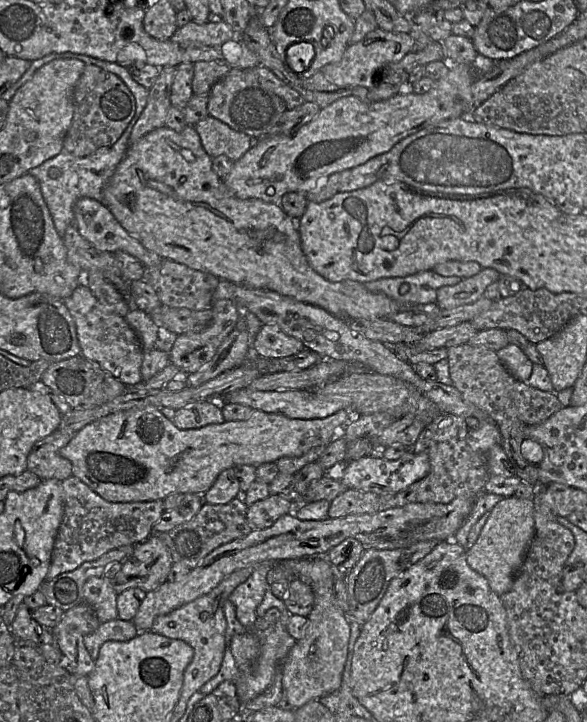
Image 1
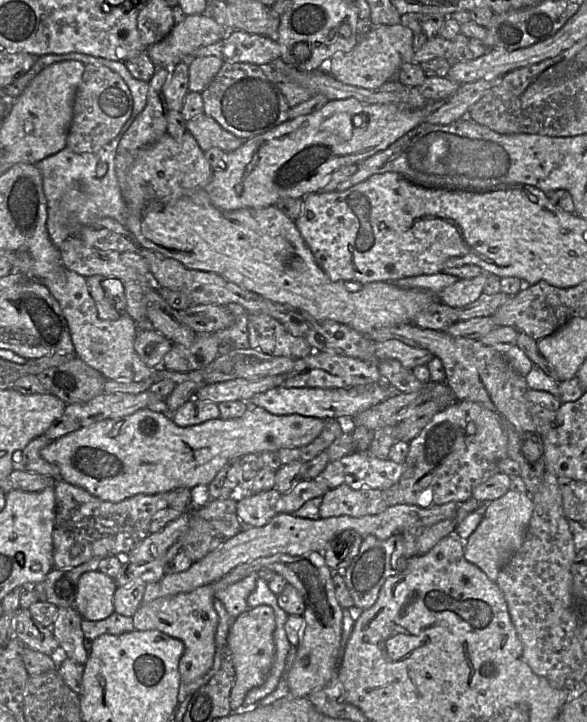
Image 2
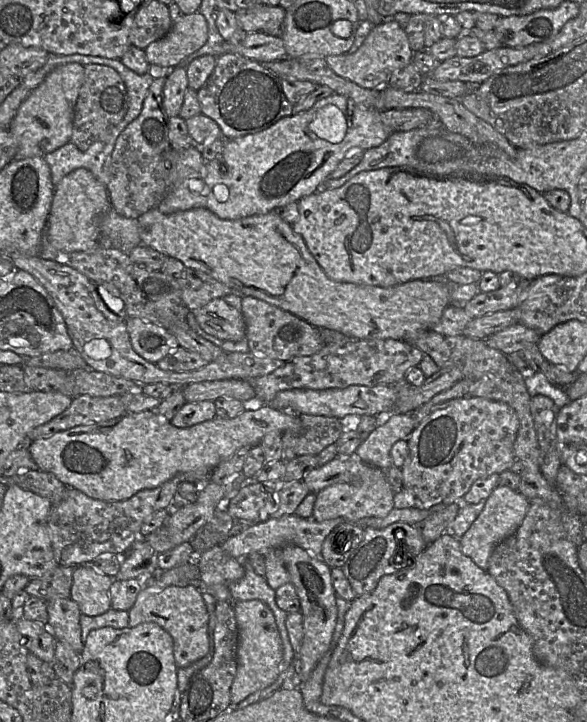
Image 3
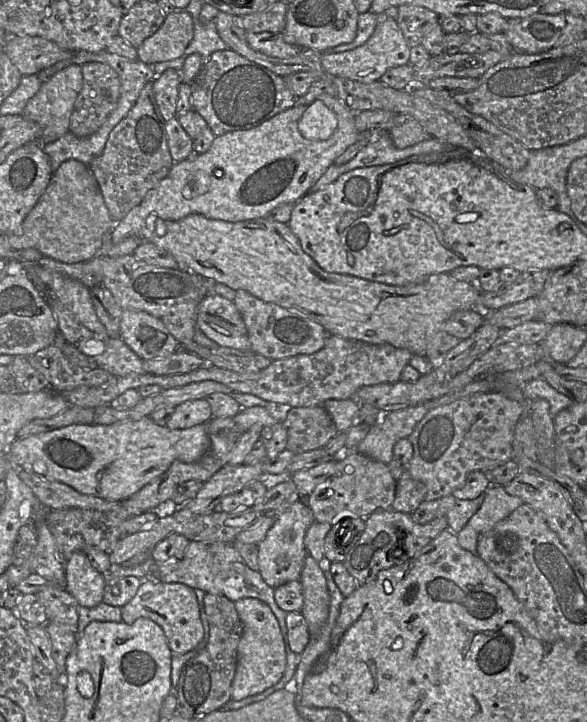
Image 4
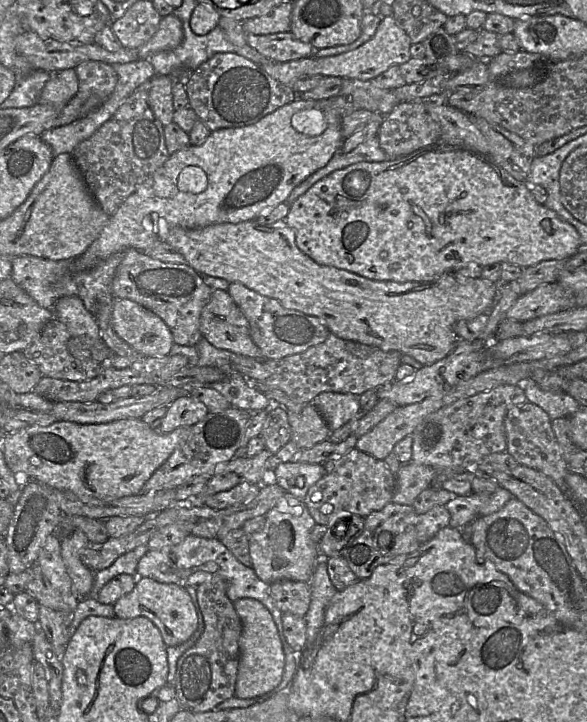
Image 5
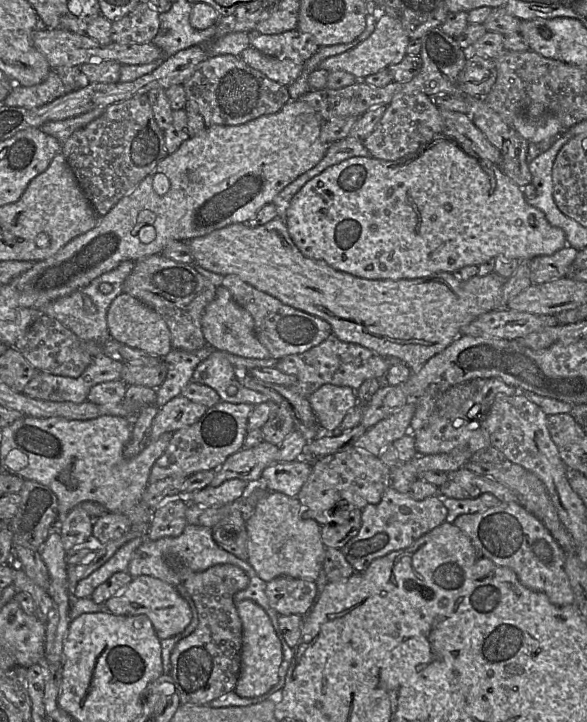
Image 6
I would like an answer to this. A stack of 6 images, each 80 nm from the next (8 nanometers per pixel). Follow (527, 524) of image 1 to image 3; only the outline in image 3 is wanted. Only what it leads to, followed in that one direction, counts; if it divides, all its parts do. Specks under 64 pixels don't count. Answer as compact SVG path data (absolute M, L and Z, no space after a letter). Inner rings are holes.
M497 486L487 498L483 510L471 527L462 537L458 537L462 553L478 567L487 571L492 552L498 544L517 531L527 514L529 505L529 500L519 491L507 486Z

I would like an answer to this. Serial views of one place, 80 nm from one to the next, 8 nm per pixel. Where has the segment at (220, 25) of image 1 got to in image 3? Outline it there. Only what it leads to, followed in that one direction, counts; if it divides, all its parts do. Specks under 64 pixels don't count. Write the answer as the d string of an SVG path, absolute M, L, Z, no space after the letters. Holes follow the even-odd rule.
M200 12L183 14L170 30L145 49L147 61L161 69L185 66L187 57L197 52L208 39L208 25Z

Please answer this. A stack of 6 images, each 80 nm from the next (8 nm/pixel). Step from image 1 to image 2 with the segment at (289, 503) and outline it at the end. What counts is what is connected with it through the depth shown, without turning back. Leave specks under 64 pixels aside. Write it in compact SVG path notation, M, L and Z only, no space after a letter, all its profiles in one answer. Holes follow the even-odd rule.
M275 488L254 494L244 492L237 500L237 515L244 525L264 526L278 514L276 504L281 495Z

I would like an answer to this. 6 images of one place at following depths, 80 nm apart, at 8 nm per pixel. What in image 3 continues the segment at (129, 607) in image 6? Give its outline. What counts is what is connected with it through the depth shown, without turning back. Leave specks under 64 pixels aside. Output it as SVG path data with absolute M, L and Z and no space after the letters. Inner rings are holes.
M194 585L143 588L138 593L128 614L128 628L144 622L153 622L171 635L174 643L174 659L178 668L190 666L209 652L209 613L203 600L202 591Z

